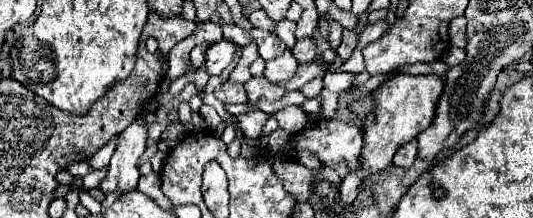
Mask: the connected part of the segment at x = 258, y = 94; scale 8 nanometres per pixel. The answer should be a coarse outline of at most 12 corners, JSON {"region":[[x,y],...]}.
{"region":[[263,76],[247,80],[245,92],[251,102],[261,98],[281,100],[285,88]]}

